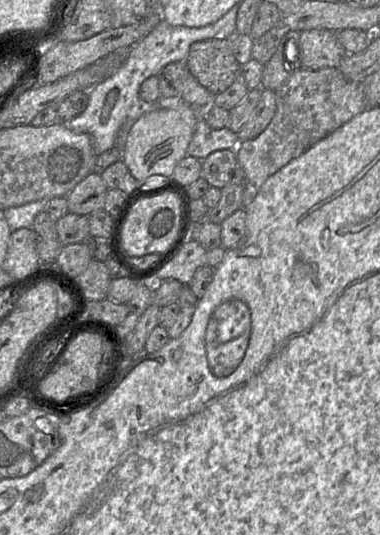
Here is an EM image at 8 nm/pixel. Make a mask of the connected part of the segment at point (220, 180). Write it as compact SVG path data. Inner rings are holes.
M235 149L215 151L202 161L202 178L221 190L230 182L237 166Z

